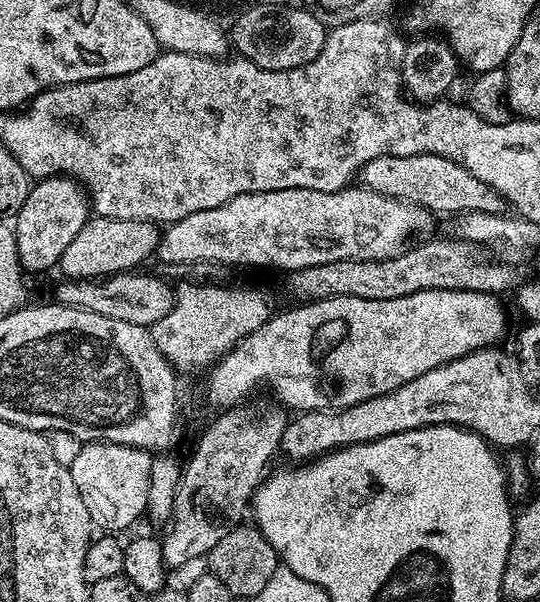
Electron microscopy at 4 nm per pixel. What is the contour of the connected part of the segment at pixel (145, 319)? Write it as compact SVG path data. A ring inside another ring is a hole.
M122 272L105 279L64 279L58 284L54 298L60 305L79 307L97 312L108 319L122 320L129 324L151 328L163 320L173 307L174 289L163 278L142 272Z

